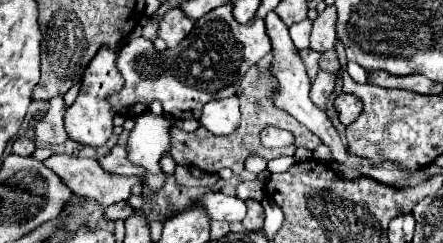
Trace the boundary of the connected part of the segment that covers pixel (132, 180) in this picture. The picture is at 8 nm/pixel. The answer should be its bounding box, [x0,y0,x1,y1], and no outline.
[43,155,141,207]

